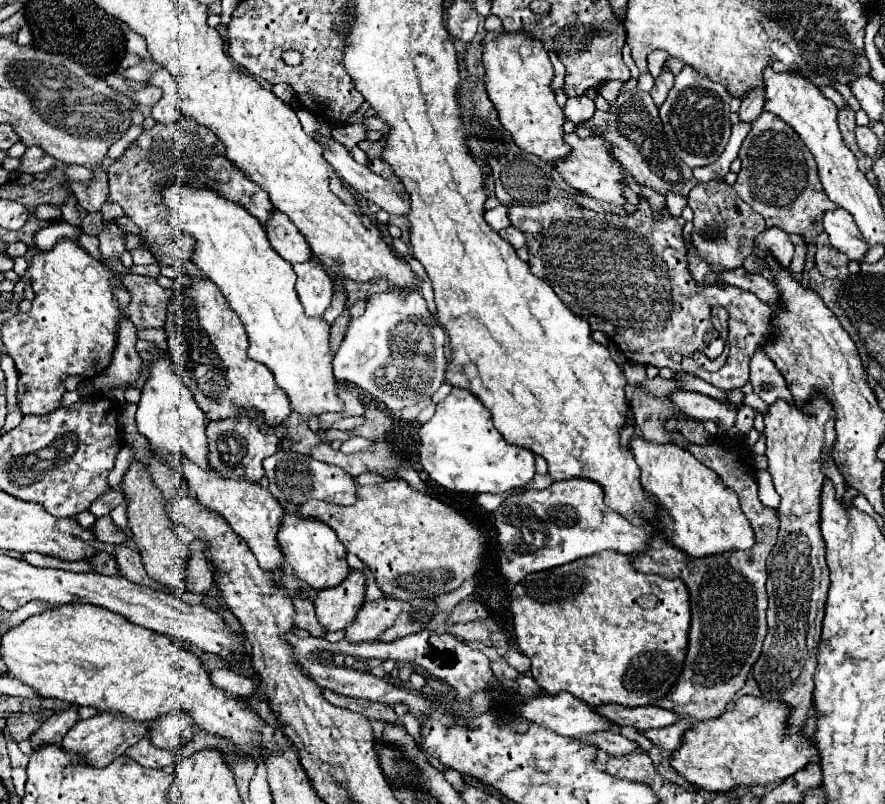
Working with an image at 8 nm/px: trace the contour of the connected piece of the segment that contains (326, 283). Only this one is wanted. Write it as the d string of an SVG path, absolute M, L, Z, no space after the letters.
M310 259L304 263L296 263L294 271L298 275L296 291L300 297L300 303L308 317L322 317L324 311L332 303L334 283L324 271L322 263Z

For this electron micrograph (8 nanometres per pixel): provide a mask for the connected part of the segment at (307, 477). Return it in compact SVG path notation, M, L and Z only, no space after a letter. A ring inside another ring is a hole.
M278 449L272 457L264 459L264 471L270 479L268 487L270 487L272 495L280 501L280 505L284 509L294 511L310 499L320 499L320 501L334 503L334 505L356 503L356 491L354 491L356 479L340 467L330 465L330 463L322 463L322 461L316 461L316 459L308 459L308 455Z

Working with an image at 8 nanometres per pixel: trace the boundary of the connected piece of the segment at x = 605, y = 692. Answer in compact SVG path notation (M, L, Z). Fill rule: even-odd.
M604 551L568 565L526 575L512 591L512 613L520 651L532 661L532 677L548 695L568 691L590 707L608 703L624 707L654 705L672 689L684 667L692 619L684 581L640 573L634 569L634 559L620 555L620 551ZM642 595L654 595L658 599L656 607L640 607L638 599Z

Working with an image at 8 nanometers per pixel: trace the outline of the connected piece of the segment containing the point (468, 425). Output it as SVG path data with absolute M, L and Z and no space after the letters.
M452 389L450 395L438 403L434 417L424 423L420 435L420 463L428 475L442 487L456 493L504 493L514 487L524 487L534 477L534 455L526 447L512 447L494 429L488 409L476 395L464 389Z

